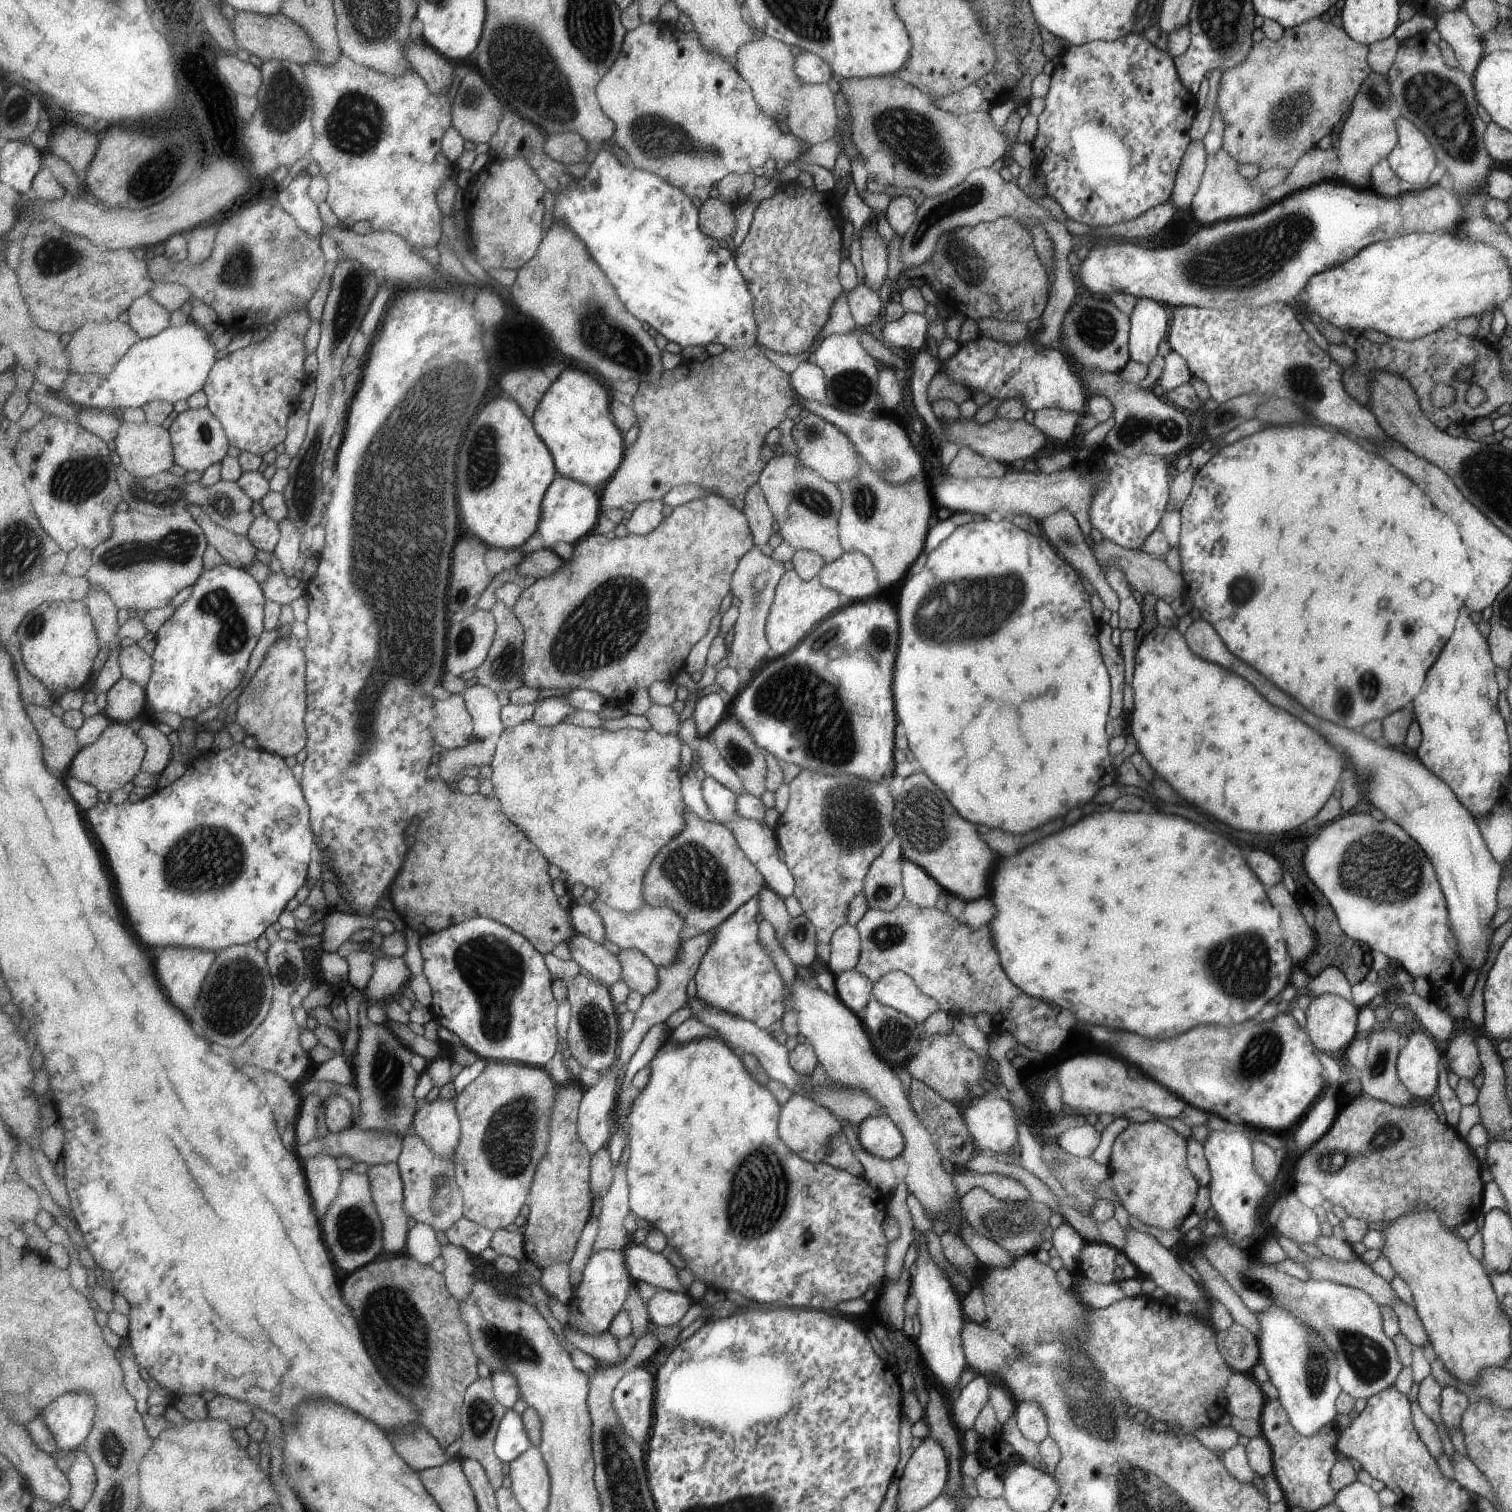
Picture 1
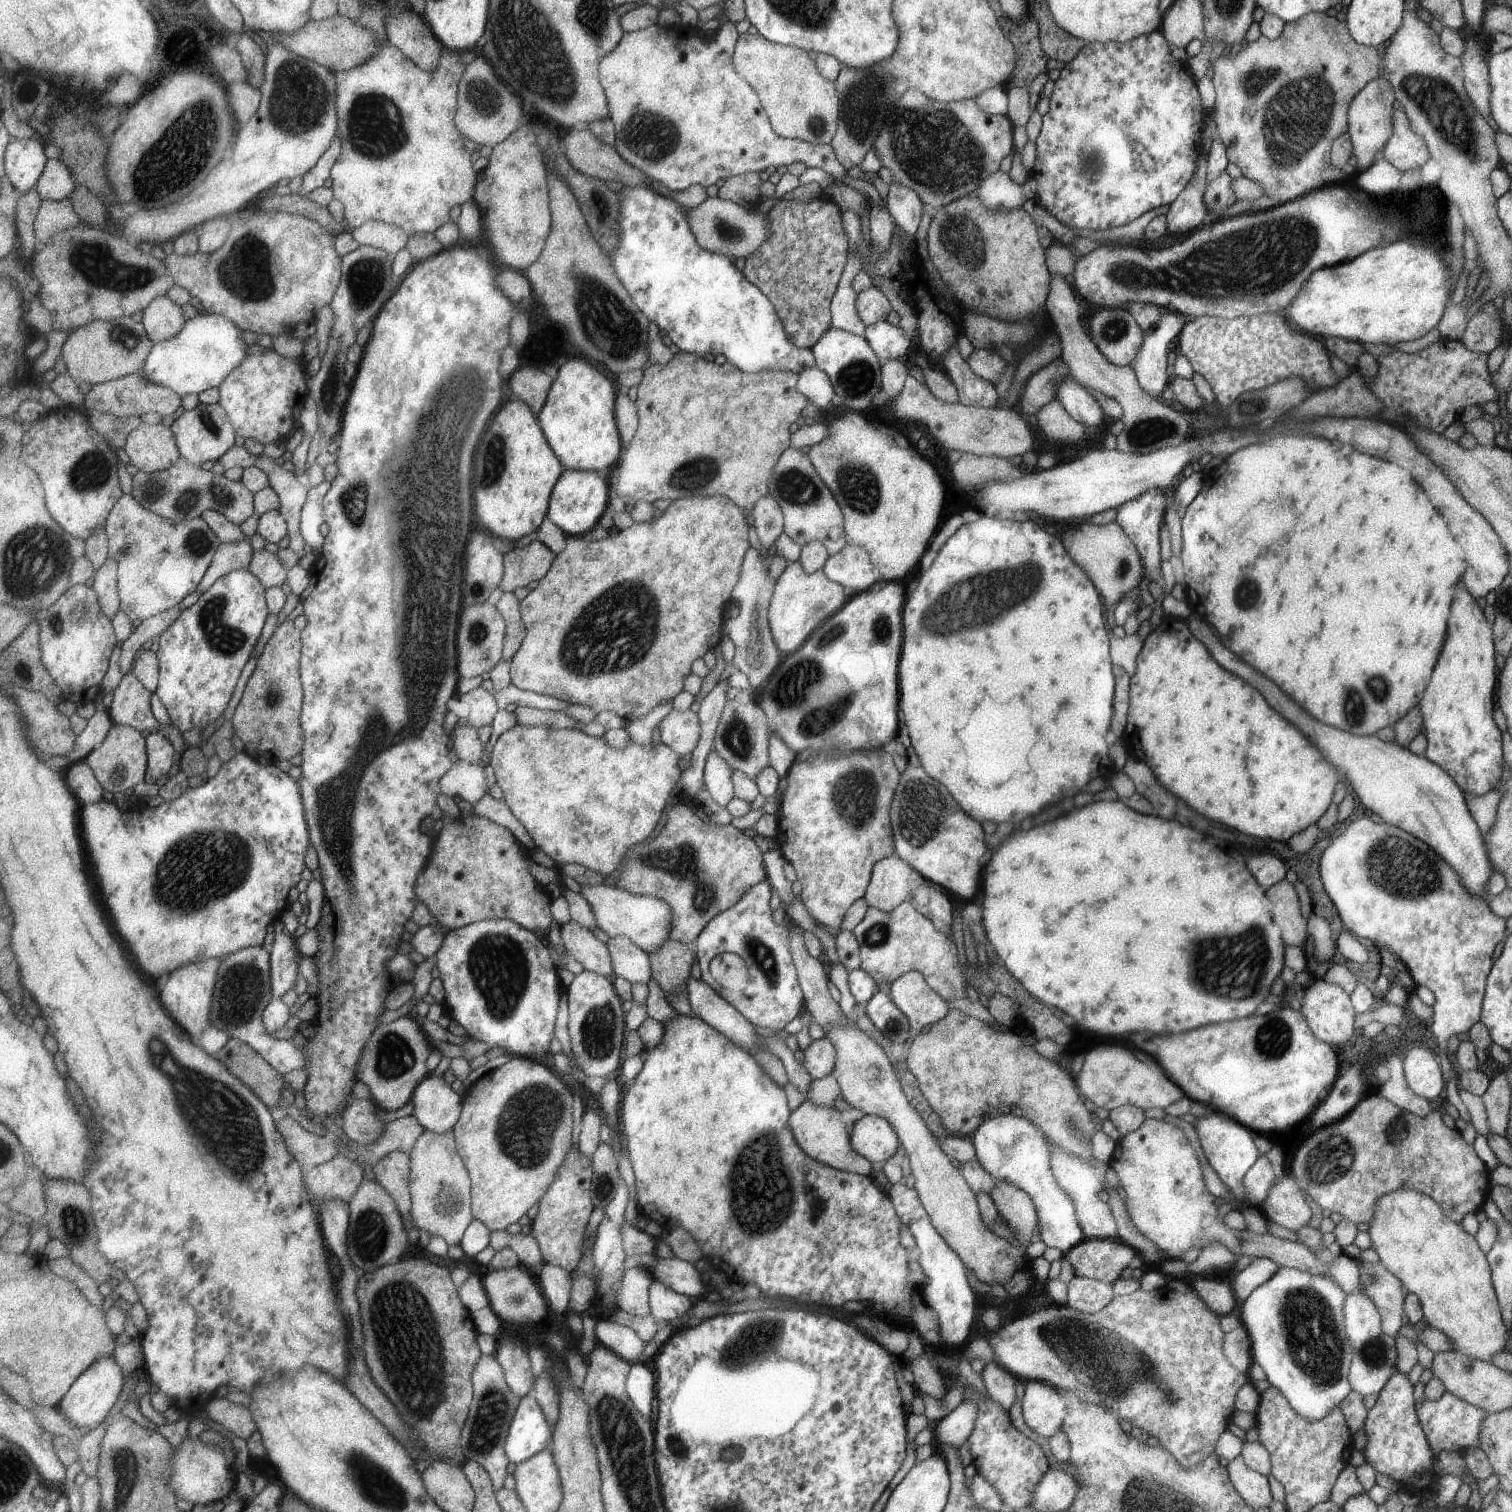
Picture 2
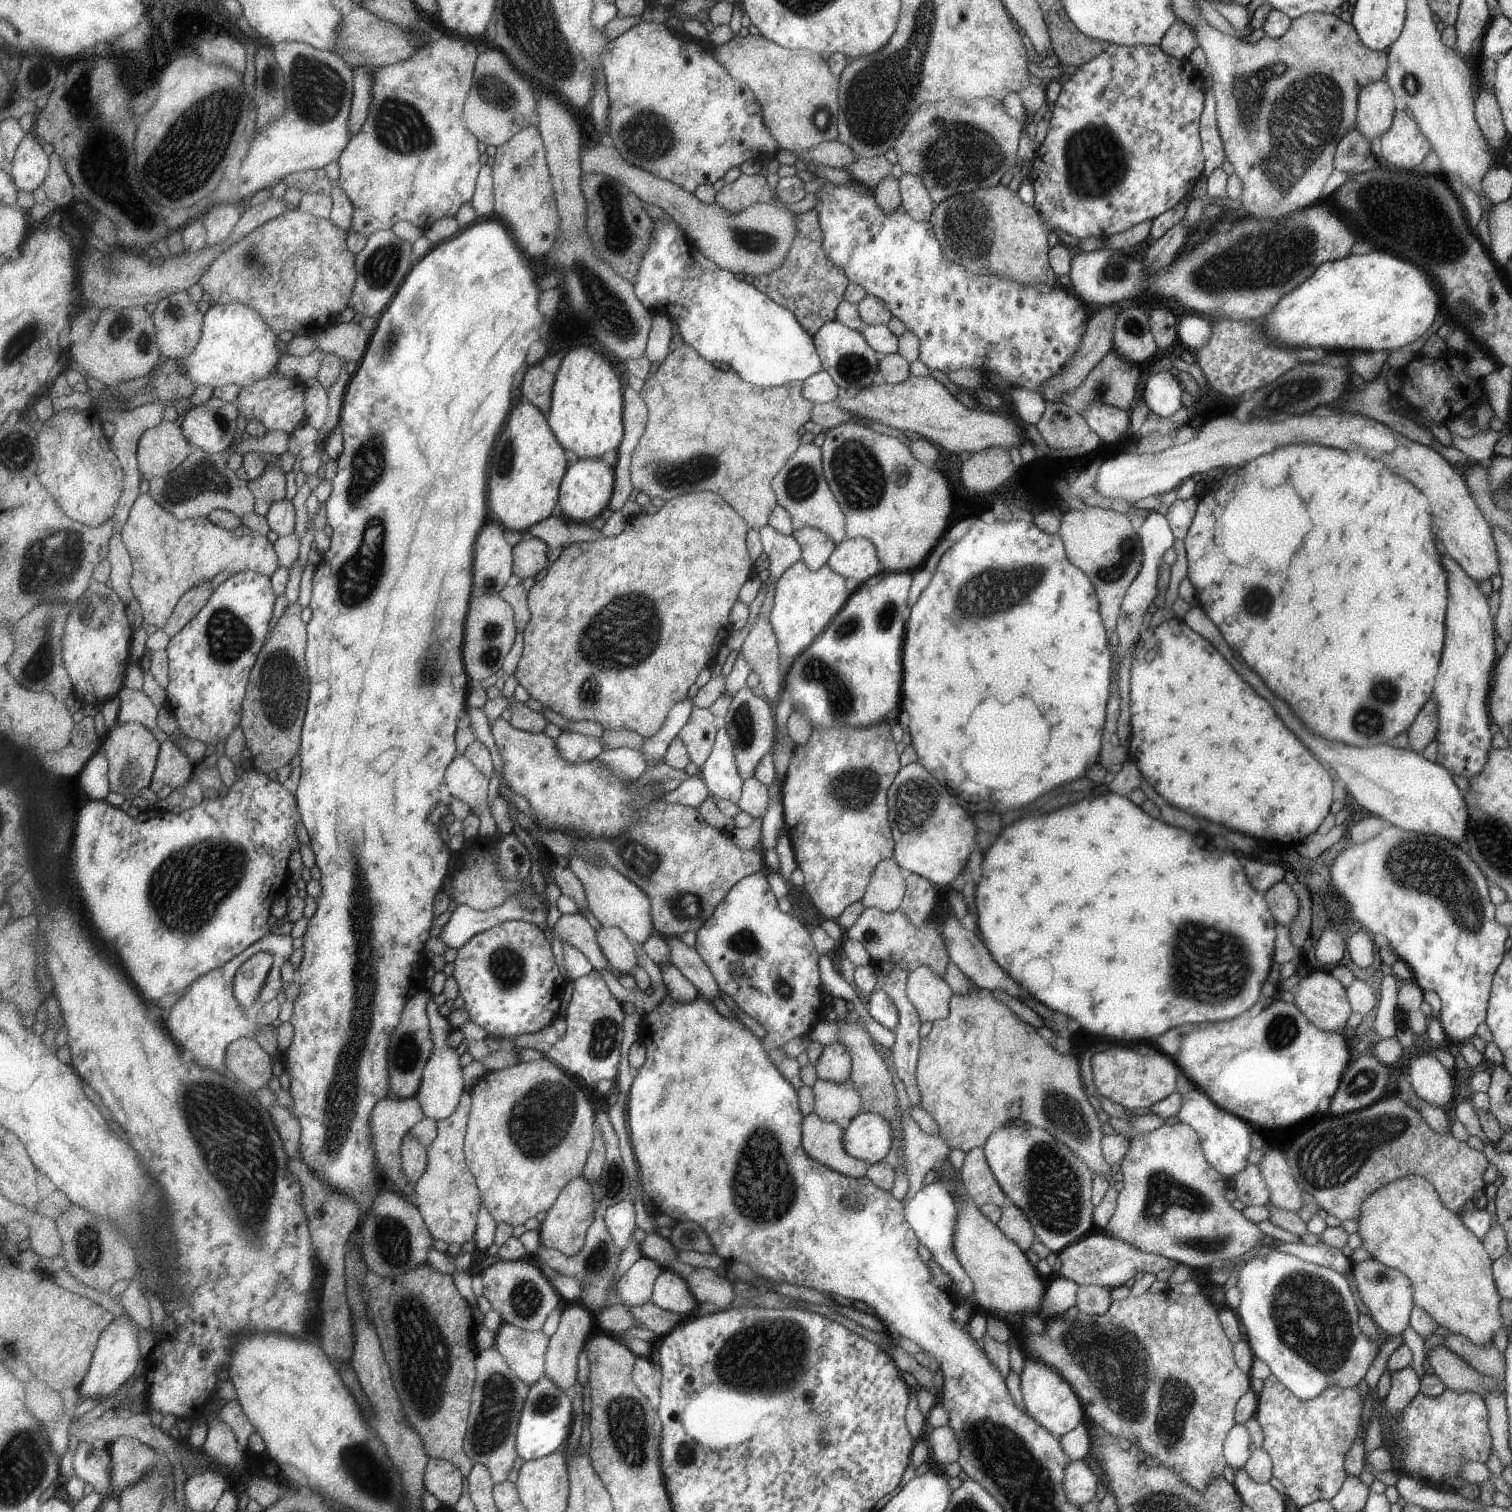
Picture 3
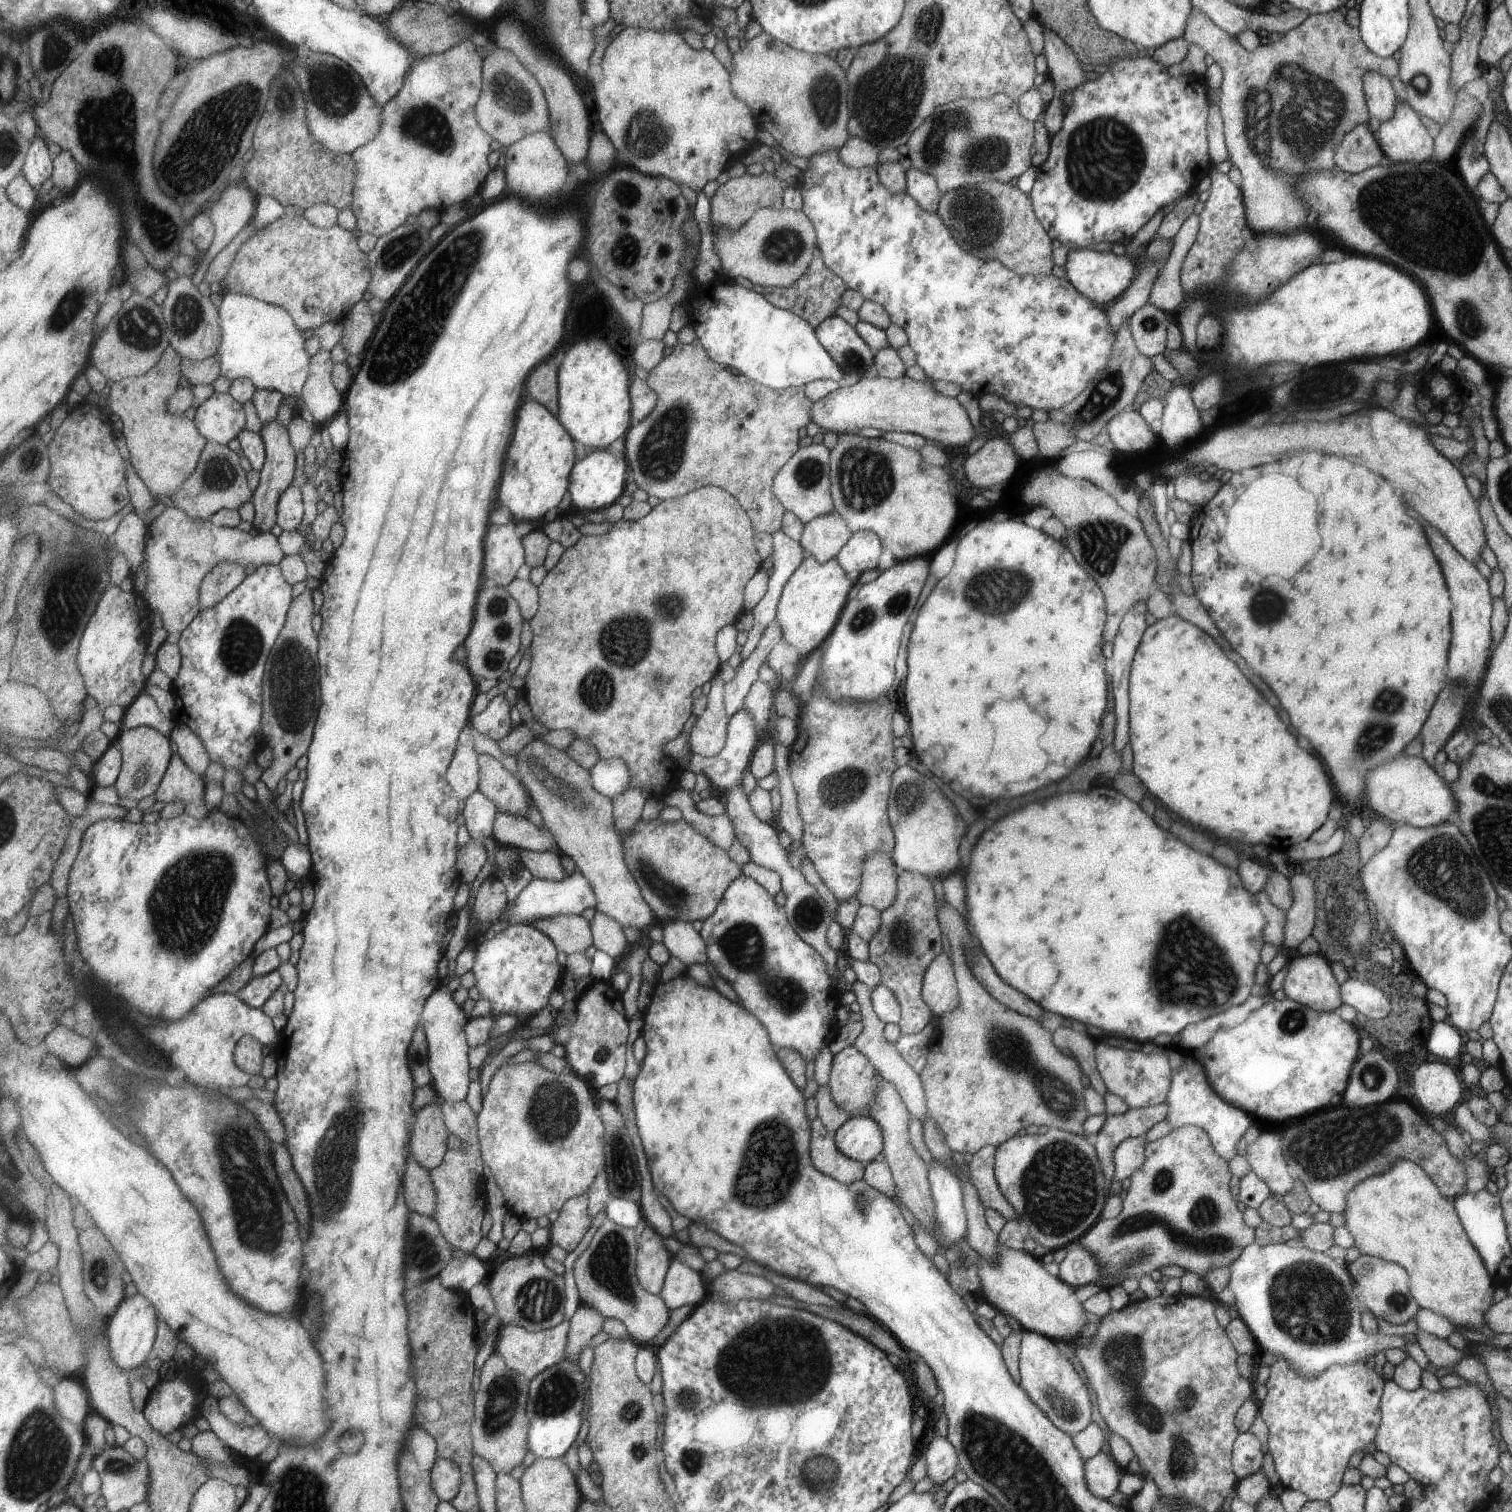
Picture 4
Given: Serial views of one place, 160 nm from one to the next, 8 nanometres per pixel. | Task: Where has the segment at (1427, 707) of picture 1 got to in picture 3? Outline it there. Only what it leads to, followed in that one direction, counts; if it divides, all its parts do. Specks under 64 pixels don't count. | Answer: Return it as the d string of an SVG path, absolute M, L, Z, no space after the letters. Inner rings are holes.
M1447 556L1441 558L1445 562L1445 570L1448 576L1447 617L1444 619L1445 650L1441 654L1441 672L1436 674L1437 682L1433 684L1432 697L1435 698L1437 706L1437 733L1435 742L1437 754L1435 763L1444 767L1452 776L1461 776L1468 781L1480 774L1487 764L1489 753L1491 753L1491 732L1489 732L1489 716L1483 702L1483 696L1487 700L1489 680L1491 680L1491 668L1495 662L1493 652L1493 620L1485 602L1485 596L1479 592L1477 584L1457 562Z

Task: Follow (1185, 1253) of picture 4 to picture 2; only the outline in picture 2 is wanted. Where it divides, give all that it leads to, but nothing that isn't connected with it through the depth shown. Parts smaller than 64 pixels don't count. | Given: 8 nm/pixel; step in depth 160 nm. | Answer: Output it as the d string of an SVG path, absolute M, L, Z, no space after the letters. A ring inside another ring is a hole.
M1145 1119L1135 1130L1128 1132L1117 1140L1116 1147L1112 1154L1112 1160L1107 1164L1113 1168L1119 1178L1119 1184L1125 1192L1124 1205L1128 1210L1130 1221L1135 1228L1144 1236L1144 1238L1153 1243L1158 1250L1168 1259L1181 1259L1182 1254L1190 1248L1201 1250L1211 1242L1223 1244L1236 1258L1241 1256L1265 1257L1273 1261L1277 1267L1295 1267L1300 1271L1307 1271L1314 1275L1329 1275L1344 1290L1344 1294L1362 1291L1365 1285L1359 1280L1358 1263L1355 1258L1346 1256L1339 1251L1338 1258L1325 1264L1319 1262L1304 1244L1298 1241L1291 1242L1280 1238L1275 1238L1268 1232L1265 1234L1256 1234L1248 1229L1227 1228L1223 1224L1223 1218L1217 1214L1217 1208L1213 1206L1213 1197L1203 1186L1201 1178L1201 1166L1197 1162L1197 1156L1193 1148L1187 1144L1181 1127L1171 1123L1163 1122L1161 1119Z

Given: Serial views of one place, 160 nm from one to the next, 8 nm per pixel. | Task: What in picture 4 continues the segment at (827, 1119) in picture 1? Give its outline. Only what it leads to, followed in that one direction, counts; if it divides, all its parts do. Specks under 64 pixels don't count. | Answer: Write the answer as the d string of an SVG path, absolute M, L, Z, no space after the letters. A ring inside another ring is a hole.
M819 1117L812 1120L810 1151L814 1166L837 1182L849 1184L863 1178L865 1164L847 1158L837 1150L834 1133L825 1128Z

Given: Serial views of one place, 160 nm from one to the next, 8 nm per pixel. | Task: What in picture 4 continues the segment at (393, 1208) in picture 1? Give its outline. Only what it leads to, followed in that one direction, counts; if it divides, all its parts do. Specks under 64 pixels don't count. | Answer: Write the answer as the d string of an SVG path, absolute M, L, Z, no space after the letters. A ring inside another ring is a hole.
M430 1103L419 1110L412 1128L413 1156L427 1170L443 1164L448 1152L448 1140L452 1132L446 1126L443 1105Z

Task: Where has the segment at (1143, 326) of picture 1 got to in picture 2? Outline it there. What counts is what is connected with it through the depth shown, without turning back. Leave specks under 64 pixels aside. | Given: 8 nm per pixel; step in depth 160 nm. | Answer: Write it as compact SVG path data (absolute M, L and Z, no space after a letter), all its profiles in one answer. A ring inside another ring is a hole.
M1161 310L1150 330L1143 333L1144 340L1130 367L1147 395L1161 399L1161 392L1169 386L1171 378L1165 373L1167 344L1180 334L1184 326L1185 320L1181 313Z

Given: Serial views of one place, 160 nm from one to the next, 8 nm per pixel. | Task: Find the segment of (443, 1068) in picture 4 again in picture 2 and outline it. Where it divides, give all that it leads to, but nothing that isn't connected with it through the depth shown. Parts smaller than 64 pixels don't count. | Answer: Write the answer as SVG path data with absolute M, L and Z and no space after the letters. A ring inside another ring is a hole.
M432 1072L415 1089L411 1101L414 1115L421 1124L437 1134L454 1130L464 1109L464 1096L457 1094L443 1075L436 1076Z

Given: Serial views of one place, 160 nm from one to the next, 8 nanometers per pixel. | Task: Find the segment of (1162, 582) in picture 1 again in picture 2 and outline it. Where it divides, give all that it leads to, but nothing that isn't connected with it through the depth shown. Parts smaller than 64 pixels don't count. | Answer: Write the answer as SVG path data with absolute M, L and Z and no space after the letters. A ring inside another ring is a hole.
M1111 521L1104 525L1083 522L1077 528L1069 528L1063 534L1062 541L1073 562L1095 583L1107 608L1119 603L1122 595L1140 584L1143 566L1139 553L1118 522Z

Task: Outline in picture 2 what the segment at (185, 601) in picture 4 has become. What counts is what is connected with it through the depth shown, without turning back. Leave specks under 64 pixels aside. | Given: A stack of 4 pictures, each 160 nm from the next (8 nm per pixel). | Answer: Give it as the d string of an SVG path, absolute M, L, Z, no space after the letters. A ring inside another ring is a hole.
M132 492L117 501L105 528L110 557L118 560L121 610L129 619L142 622L173 608L195 592L223 544L203 517L172 521L146 509ZM264 548L254 552L248 569L261 579L267 589L283 586L283 582L287 581L289 574L277 554L272 554Z

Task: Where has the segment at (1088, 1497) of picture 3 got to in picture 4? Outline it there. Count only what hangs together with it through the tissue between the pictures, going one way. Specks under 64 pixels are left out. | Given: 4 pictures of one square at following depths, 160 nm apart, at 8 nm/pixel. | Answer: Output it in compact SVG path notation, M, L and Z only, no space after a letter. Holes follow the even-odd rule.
M1102 1451L1084 1460L1085 1486L1095 1498L1107 1499L1112 1496L1122 1472L1112 1456Z

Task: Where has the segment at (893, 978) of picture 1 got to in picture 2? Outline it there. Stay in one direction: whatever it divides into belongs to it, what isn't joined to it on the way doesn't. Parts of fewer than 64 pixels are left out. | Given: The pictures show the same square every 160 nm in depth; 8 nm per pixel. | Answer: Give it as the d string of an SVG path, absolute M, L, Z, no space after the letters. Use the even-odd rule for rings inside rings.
M909 971L892 980L889 996L892 998L892 1001L896 1003L897 1008L909 1017L909 1034L913 1034L913 1038L923 1026L927 1026L927 1024L932 1025L935 1021L943 1018L949 1009L945 998L941 998L941 996L928 985L924 975L919 971Z

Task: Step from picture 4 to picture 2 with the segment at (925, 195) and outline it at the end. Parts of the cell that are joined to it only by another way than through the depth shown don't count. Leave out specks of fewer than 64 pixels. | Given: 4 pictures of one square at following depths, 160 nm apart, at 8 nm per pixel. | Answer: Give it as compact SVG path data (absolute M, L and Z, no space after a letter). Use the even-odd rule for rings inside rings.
M895 182L888 183L888 193L884 198L884 204L888 208L895 226L905 234L913 236L921 222L922 211L925 209L918 194Z

